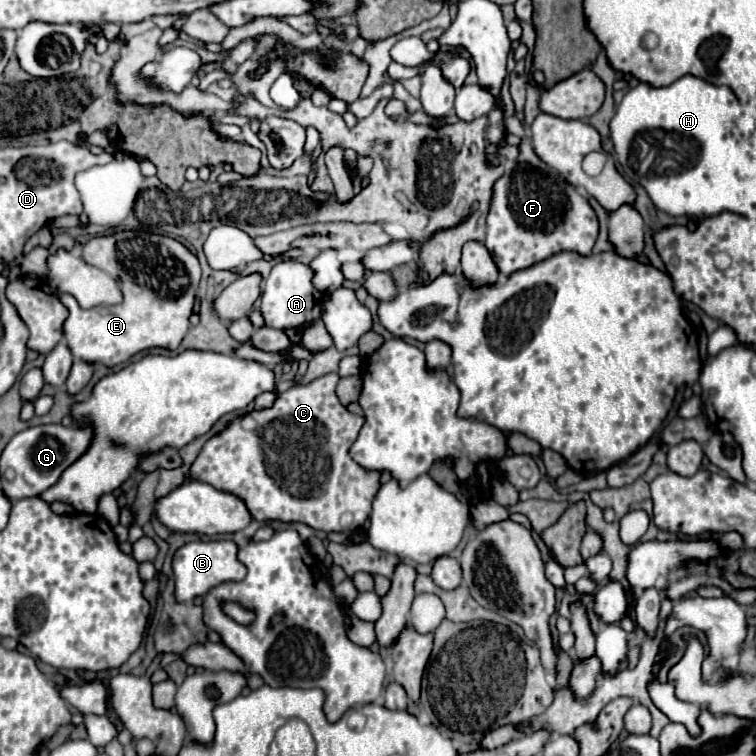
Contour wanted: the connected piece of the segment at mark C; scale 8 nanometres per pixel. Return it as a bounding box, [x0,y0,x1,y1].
[191,373,379,533]

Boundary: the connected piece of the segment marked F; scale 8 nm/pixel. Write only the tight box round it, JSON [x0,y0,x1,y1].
[485,163,597,277]

